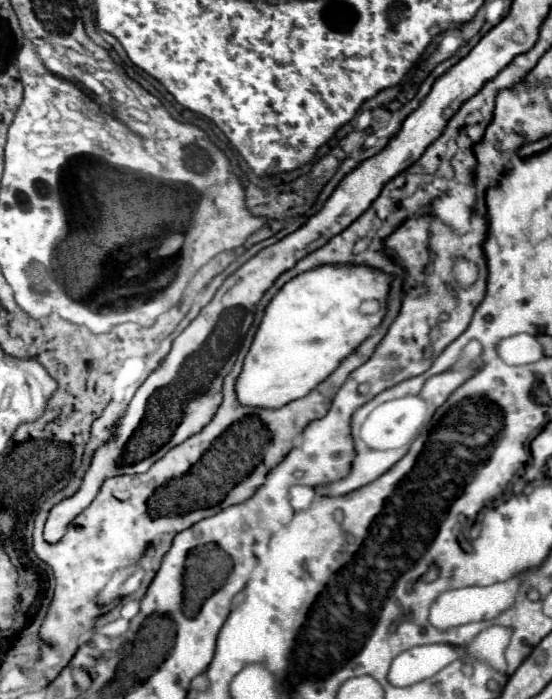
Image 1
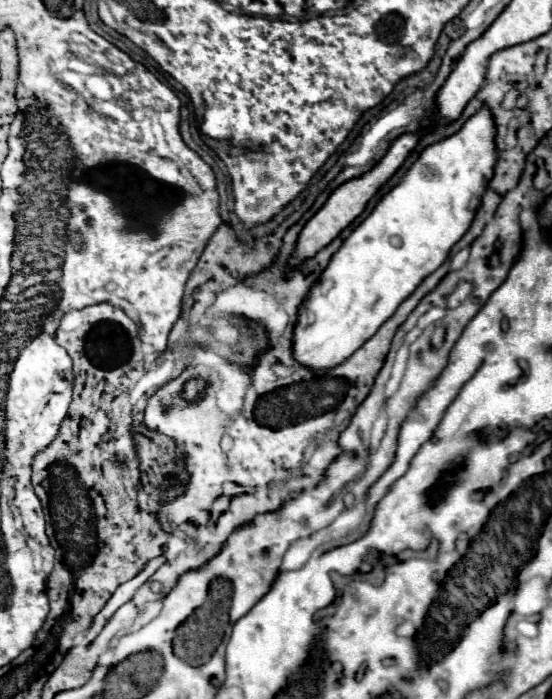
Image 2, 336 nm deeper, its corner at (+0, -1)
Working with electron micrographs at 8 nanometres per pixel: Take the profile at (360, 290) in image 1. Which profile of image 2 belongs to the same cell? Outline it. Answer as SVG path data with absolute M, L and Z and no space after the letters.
M482 106L456 134L426 146L402 182L352 230L300 308L292 338L300 364L308 368L342 364L376 334L426 276L442 266L450 248L470 228L482 192L494 176L498 156L494 136L494 116Z

